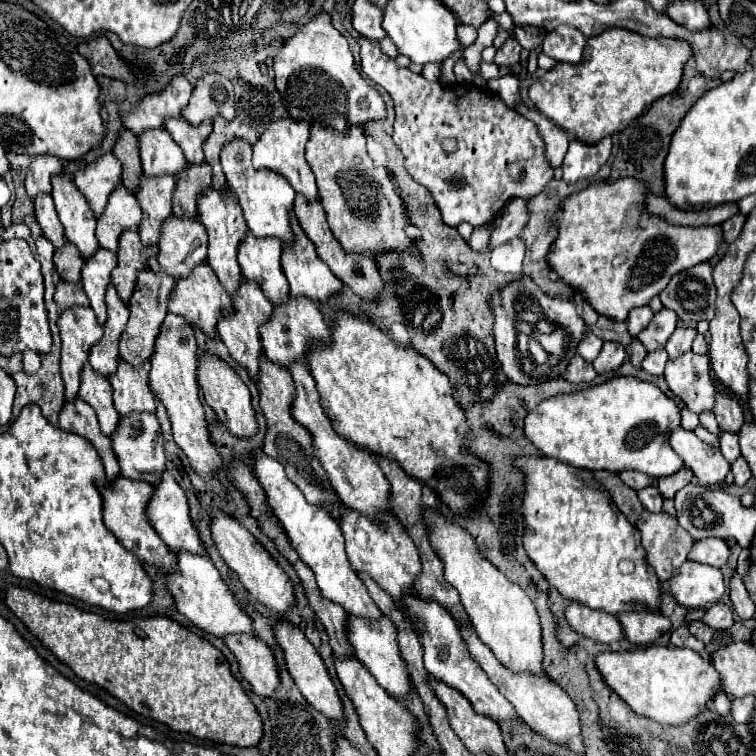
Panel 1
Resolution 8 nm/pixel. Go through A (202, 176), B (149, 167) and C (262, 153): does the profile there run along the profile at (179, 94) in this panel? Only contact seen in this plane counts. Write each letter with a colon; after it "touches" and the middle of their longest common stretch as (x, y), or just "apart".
A: apart
B: touches (149, 129)
C: apart

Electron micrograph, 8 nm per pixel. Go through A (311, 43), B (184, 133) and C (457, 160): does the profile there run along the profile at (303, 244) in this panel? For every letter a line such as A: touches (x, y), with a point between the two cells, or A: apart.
A: apart
B: apart
C: apart

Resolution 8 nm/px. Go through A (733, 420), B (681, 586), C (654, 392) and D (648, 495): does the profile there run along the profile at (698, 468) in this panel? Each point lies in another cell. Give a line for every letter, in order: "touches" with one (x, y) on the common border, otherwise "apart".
A: apart
B: apart
C: touches (673, 448)
D: apart

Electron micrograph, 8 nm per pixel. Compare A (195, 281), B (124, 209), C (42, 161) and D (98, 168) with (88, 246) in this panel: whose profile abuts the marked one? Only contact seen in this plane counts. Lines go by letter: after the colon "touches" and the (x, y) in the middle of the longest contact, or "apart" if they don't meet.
A: apart
B: touches (95, 232)
C: touches (51, 180)
D: touches (85, 198)

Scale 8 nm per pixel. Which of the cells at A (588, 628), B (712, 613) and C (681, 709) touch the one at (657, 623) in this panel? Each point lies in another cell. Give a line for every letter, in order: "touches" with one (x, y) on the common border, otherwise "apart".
A: touches (620, 625)
B: apart
C: touches (646, 645)

